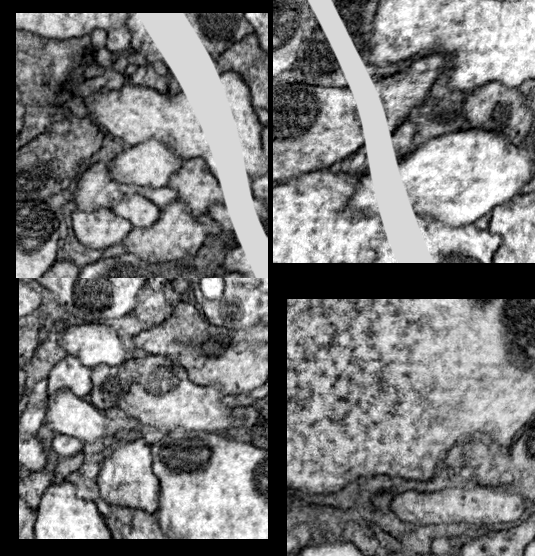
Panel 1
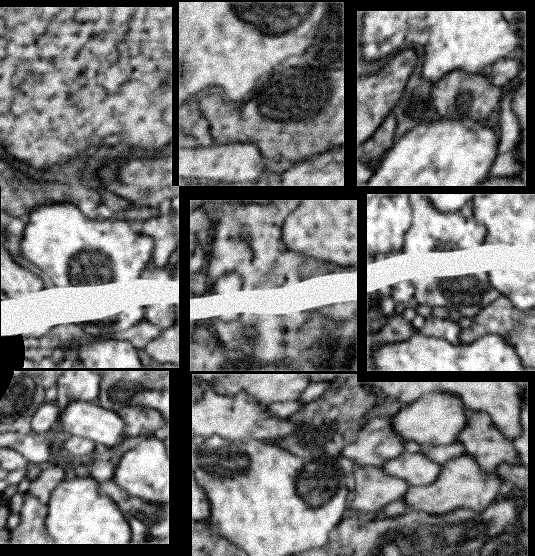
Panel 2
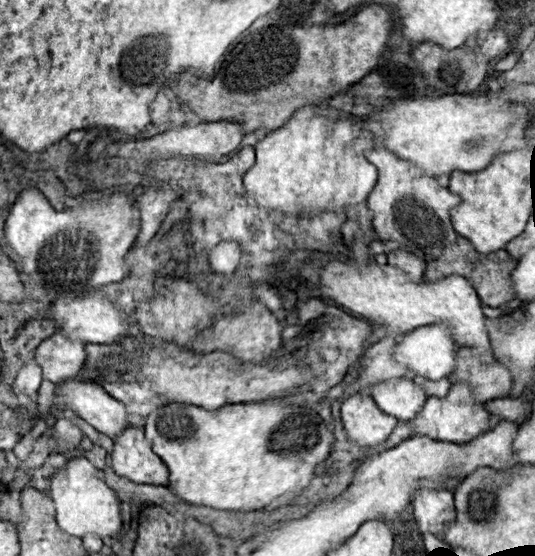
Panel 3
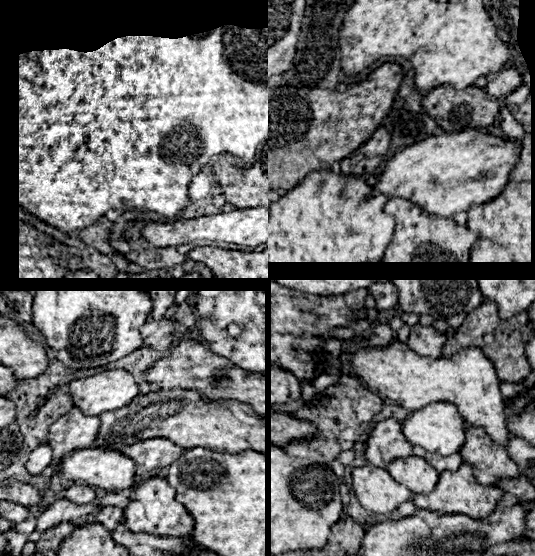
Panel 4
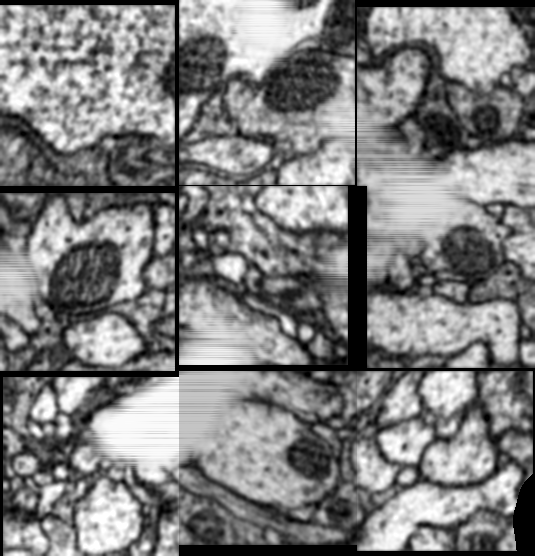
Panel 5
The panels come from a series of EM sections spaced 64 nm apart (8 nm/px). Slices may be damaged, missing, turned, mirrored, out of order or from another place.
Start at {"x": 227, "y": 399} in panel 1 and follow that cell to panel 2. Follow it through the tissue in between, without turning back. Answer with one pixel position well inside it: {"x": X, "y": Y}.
{"x": 284, "y": 410}

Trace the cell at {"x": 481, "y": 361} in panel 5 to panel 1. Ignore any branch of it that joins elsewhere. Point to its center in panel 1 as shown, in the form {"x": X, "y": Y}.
{"x": 150, "y": 165}

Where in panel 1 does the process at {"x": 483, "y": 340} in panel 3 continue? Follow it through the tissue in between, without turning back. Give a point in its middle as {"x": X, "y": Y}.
{"x": 192, "y": 123}

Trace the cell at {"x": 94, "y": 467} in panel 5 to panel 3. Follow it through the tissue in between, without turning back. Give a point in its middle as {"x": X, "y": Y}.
{"x": 71, "y": 433}

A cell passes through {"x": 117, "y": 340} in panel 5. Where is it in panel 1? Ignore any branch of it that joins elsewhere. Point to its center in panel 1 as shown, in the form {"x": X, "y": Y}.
{"x": 92, "y": 345}

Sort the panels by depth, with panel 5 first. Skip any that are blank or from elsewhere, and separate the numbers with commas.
5, 3, 4, 2, 1

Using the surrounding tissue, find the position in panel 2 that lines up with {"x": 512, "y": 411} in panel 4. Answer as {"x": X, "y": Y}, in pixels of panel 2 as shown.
{"x": 521, "y": 396}

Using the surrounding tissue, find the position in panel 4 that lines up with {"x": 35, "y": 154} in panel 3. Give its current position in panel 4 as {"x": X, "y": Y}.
{"x": 75, "y": 230}

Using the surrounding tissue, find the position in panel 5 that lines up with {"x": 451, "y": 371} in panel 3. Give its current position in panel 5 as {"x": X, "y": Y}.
{"x": 464, "y": 402}

